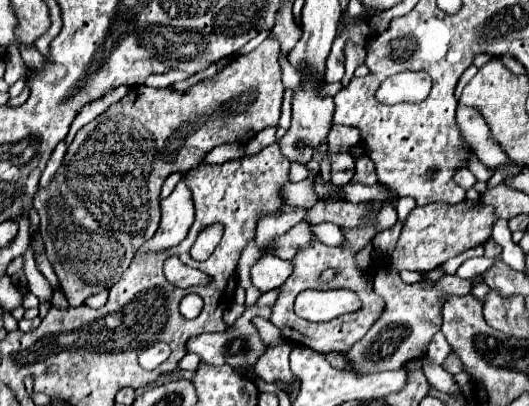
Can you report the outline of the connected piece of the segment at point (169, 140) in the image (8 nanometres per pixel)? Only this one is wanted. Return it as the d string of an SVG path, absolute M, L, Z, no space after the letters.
M267 36L249 54L237 56L211 80L193 86L187 92L159 90L149 86L135 86L115 104L111 104L101 116L83 126L73 144L67 148L63 164L59 166L49 188L39 188L35 196L35 210L41 216L41 238L45 242L47 260L51 262L61 290L71 306L81 306L91 294L109 290L117 278L129 268L129 226L133 218L141 226L153 222L153 230L159 226L159 192L165 178L173 172L187 172L197 166L207 152L227 142L247 144L253 134L265 126L277 126L283 82L279 66L279 40Z

